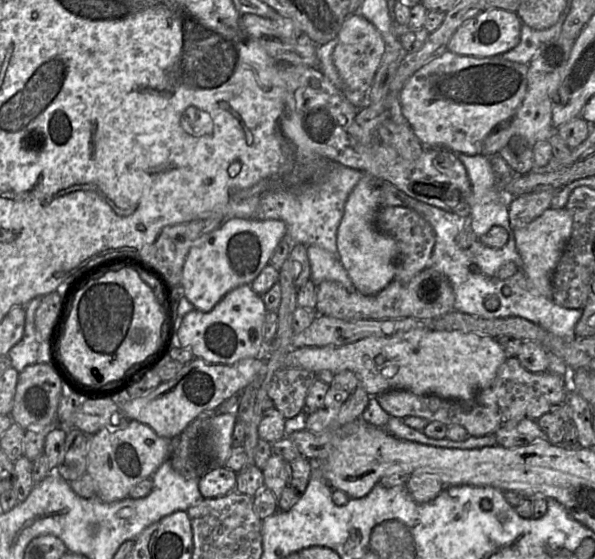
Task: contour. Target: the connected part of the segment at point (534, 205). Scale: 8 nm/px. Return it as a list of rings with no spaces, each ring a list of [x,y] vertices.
[[[559,189],[524,194],[508,200],[512,230],[522,228],[539,217],[551,206],[551,201]]]

